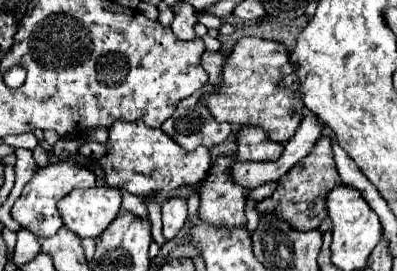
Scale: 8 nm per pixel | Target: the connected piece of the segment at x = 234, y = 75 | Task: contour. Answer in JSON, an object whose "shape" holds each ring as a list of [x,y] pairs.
{"shape":[[[240,38],[240,40],[234,44],[232,52],[224,58],[222,82],[216,86],[216,90],[214,90],[212,94],[204,94],[204,96],[200,98],[200,102],[210,110],[210,114],[214,116],[216,122],[230,122],[230,124],[236,124],[236,126],[258,126],[258,128],[262,128],[262,130],[268,134],[268,138],[270,138],[272,142],[284,144],[284,142],[288,142],[288,140],[296,134],[296,130],[298,130],[298,126],[300,126],[300,122],[302,122],[300,110],[304,108],[304,106],[300,104],[300,98],[294,96],[294,88],[296,88],[296,86],[284,88],[284,90],[276,88],[278,80],[280,80],[284,74],[290,74],[292,70],[294,70],[294,68],[292,68],[292,64],[288,62],[288,52],[286,52],[284,44],[270,42],[270,40],[262,40],[262,38]]]}

